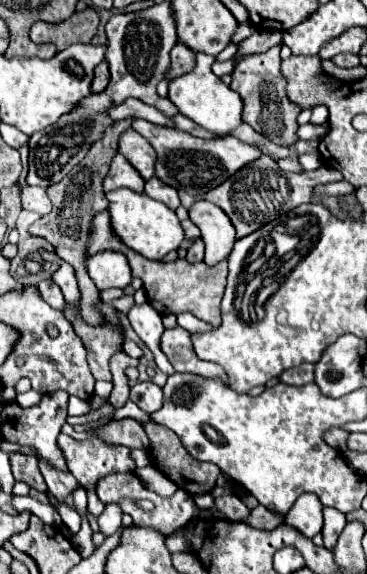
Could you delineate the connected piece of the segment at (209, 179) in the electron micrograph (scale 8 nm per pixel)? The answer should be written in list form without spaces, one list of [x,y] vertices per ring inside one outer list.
[[[134,119],[132,127],[156,149],[156,177],[162,179],[166,185],[182,189],[190,195],[206,195],[210,189],[218,187],[230,175],[234,175],[240,167],[262,155],[258,149],[232,135],[220,139],[198,139],[184,131],[154,125],[144,119]]]

